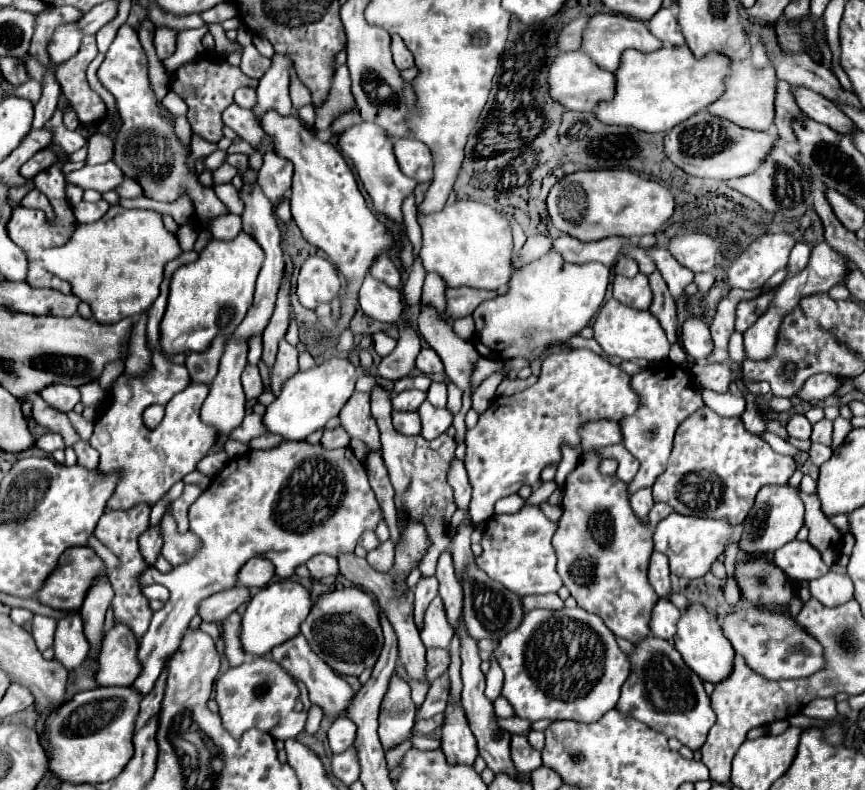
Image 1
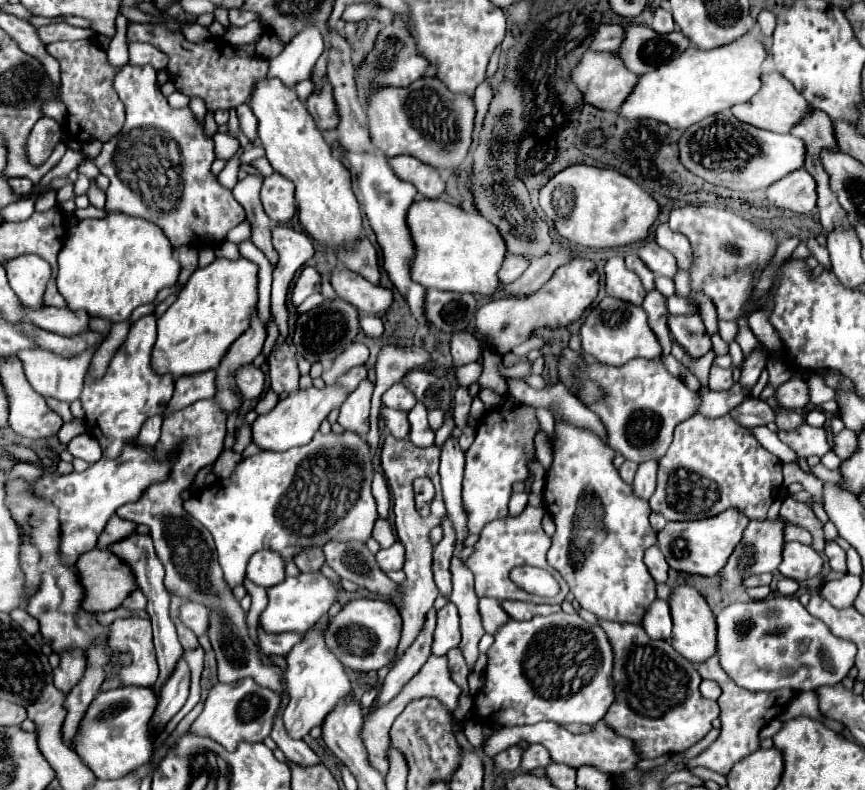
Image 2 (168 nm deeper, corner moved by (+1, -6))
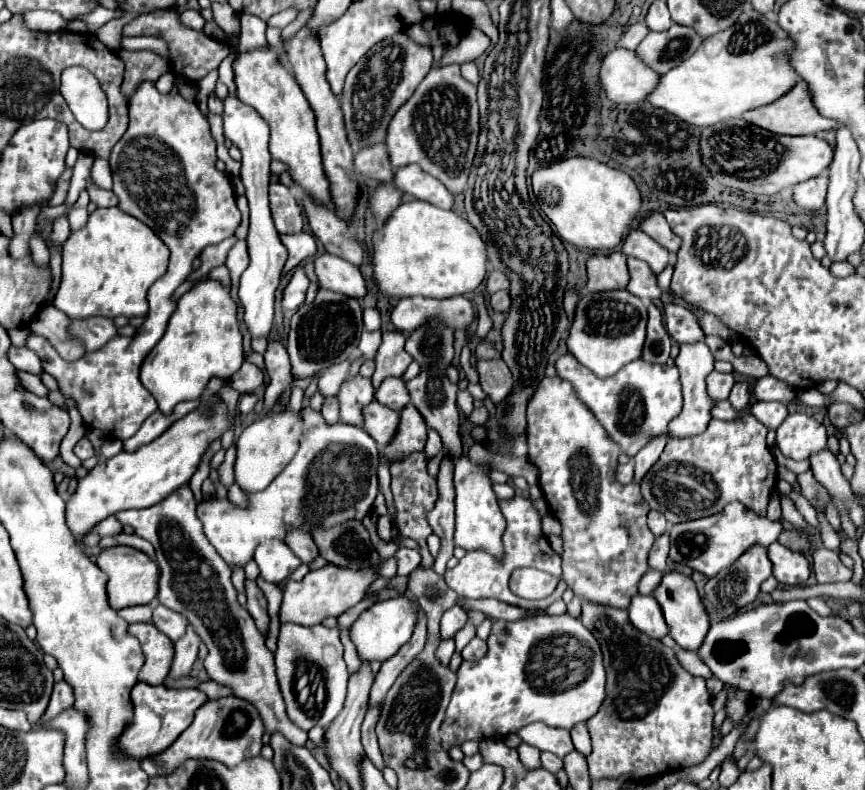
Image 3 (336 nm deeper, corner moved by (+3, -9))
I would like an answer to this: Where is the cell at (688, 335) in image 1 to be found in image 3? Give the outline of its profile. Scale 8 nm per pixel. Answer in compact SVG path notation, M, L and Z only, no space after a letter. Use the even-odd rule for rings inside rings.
M664 303L664 321L668 335L678 343L694 343L704 337L696 317L680 305Z

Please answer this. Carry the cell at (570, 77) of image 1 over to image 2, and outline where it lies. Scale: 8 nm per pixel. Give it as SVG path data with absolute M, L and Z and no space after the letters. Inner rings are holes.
M586 52L578 66L574 68L570 82L582 90L582 98L586 104L594 104L594 108L602 110L618 110L620 104L626 100L626 96L632 92L636 84L636 74L628 72L622 64L622 60L616 56L616 52Z

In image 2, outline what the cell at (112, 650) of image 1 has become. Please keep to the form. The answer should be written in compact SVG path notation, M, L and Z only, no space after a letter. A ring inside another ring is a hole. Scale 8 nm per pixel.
M118 618L108 632L110 650L116 656L130 654L130 664L116 664L122 686L154 686L158 678L158 664L152 646L150 620Z

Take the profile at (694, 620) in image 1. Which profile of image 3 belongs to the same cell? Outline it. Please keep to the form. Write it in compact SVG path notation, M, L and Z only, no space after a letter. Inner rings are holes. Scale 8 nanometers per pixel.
M668 571L668 573L664 573L660 585L654 589L652 595L662 607L664 619L668 623L668 635L676 641L676 645L680 645L682 649L698 651L700 643L704 641L704 635L708 633L710 621L708 621L708 613L702 605L702 599L696 591L694 581L688 575L682 575L678 571Z

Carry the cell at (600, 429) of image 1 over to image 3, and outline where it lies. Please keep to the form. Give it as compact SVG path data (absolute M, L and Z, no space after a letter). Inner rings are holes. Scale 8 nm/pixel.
M476 357L476 371L480 375L480 385L484 393L494 401L500 403L512 391L512 375L502 359L478 359Z

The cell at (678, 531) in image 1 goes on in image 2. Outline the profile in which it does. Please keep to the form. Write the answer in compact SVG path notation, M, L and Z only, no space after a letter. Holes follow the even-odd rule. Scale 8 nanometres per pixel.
M730 508L714 518L694 520L694 522L668 522L658 532L658 548L662 550L670 568L686 574L700 576L716 576L730 558L734 546L740 542L742 532L748 524L748 518L740 514L736 508Z

